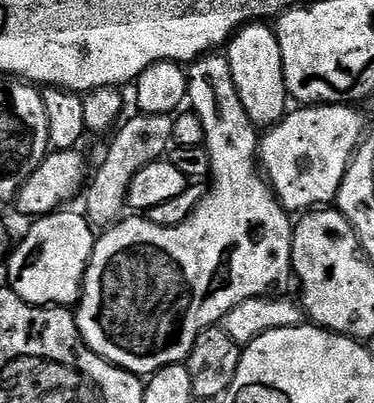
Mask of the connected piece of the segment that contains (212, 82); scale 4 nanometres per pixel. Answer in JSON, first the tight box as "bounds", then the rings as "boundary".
{"bounds":[75,53,293,377],"boundary":[[[208,53],[200,55],[198,59],[194,60],[186,68],[186,72],[189,107],[190,110],[195,112],[196,117],[198,117],[203,126],[203,141],[211,162],[211,173],[209,176],[211,188],[209,186],[206,188],[203,200],[195,207],[195,212],[185,221],[181,221],[181,225],[162,227],[161,225],[153,225],[146,217],[131,217],[135,219],[127,217],[116,223],[114,227],[106,228],[95,240],[95,248],[83,278],[83,289],[75,311],[75,319],[79,323],[79,332],[85,346],[103,359],[108,359],[113,366],[131,371],[134,375],[140,377],[150,377],[154,371],[160,371],[162,367],[168,367],[174,363],[183,363],[193,349],[198,335],[203,330],[222,324],[223,320],[227,318],[227,314],[237,305],[241,305],[241,301],[258,299],[266,296],[268,293],[282,292],[279,291],[282,287],[287,287],[290,283],[292,286],[293,283],[293,272],[291,269],[293,219],[289,212],[284,209],[283,204],[275,198],[271,184],[261,174],[261,164],[258,160],[261,135],[257,130],[257,125],[249,117],[249,113],[245,113],[245,105],[241,105],[241,97],[237,93],[237,85],[233,81],[233,69],[229,65],[226,54]]]}

